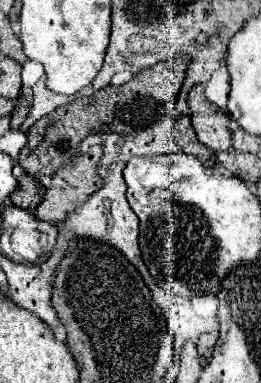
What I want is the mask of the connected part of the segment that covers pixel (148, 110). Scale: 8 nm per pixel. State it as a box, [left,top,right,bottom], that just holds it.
[20,55,188,177]

